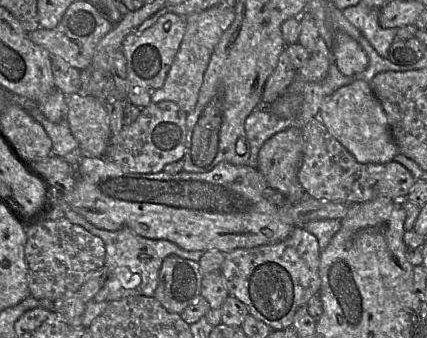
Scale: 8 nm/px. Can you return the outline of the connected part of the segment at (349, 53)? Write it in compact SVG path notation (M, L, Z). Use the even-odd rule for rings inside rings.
M343 31L333 32L331 51L337 68L345 76L361 73L369 64L368 55L361 45Z

